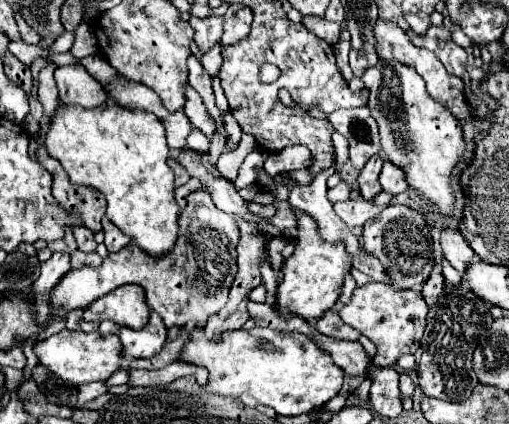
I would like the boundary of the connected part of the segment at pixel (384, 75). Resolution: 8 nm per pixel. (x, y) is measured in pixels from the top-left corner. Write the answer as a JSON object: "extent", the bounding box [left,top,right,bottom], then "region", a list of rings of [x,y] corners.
{"extent":[362,59,466,215],"region":[[[380,59],[378,65],[370,67],[362,79],[370,91],[368,109],[378,121],[380,145],[388,161],[406,167],[410,187],[420,191],[422,199],[432,201],[442,215],[450,215],[454,201],[450,169],[458,165],[458,159],[466,149],[460,121],[426,93],[422,77],[414,71],[414,67],[400,61]]]}

